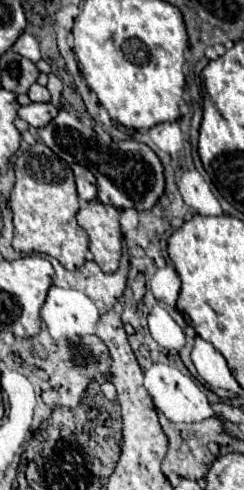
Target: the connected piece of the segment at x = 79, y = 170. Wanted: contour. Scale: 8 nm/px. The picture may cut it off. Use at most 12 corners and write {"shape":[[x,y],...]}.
{"shape":[[74,165],[80,199],[94,201],[96,177],[82,165]]}

